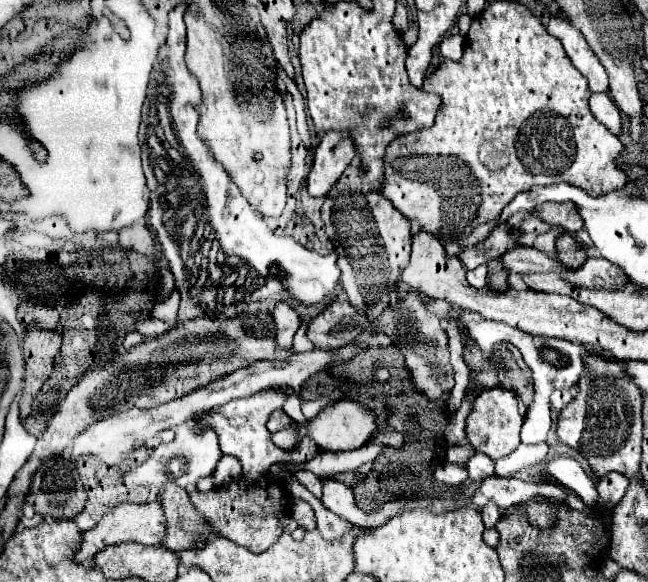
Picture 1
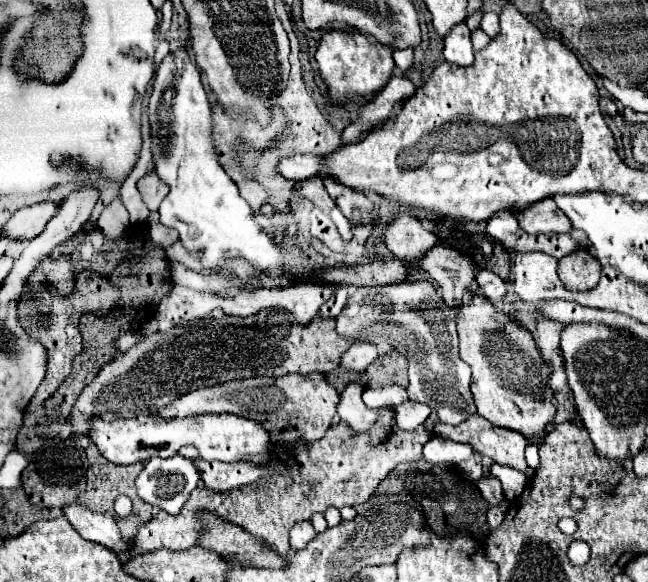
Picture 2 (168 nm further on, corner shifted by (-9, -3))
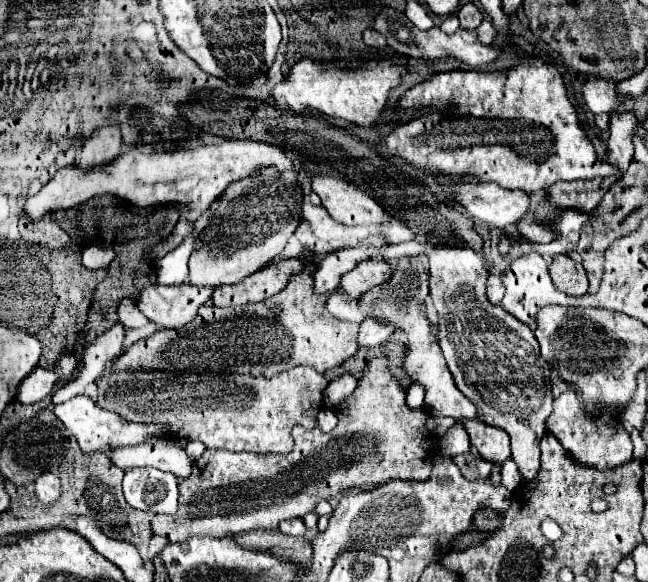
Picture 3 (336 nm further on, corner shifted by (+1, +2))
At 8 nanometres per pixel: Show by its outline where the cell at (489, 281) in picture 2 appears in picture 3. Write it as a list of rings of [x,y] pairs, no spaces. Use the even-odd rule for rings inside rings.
[[[490,274],[487,280],[486,286],[486,296],[488,296],[488,301],[494,306],[500,306],[504,296],[504,284],[500,279],[500,276],[496,274]]]

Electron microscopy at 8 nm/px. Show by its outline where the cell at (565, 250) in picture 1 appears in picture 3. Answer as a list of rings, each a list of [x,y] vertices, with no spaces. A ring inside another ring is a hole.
[[[556,256],[550,264],[550,276],[558,290],[570,296],[582,296],[588,290],[586,270],[582,270],[580,262],[574,262],[568,256]]]

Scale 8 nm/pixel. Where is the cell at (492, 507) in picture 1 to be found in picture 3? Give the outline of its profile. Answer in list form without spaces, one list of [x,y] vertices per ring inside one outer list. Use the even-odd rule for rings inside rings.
[[[466,452],[466,454],[458,454],[452,456],[454,464],[460,468],[462,476],[468,480],[476,480],[476,478],[488,478],[490,476],[490,468],[492,464],[488,460],[484,460],[482,456],[478,456],[476,452]]]

